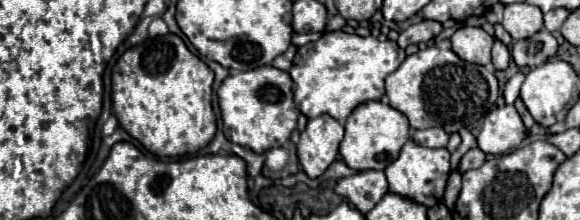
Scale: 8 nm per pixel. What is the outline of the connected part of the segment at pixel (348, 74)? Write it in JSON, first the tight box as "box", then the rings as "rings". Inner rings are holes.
{"box":[289,31,405,123],"rings":[[[333,31],[319,41],[307,43],[297,49],[289,75],[295,83],[295,107],[307,119],[331,115],[339,123],[365,101],[381,101],[385,95],[385,77],[393,73],[403,61],[405,51],[395,41],[379,41],[375,37],[349,35]]]}

